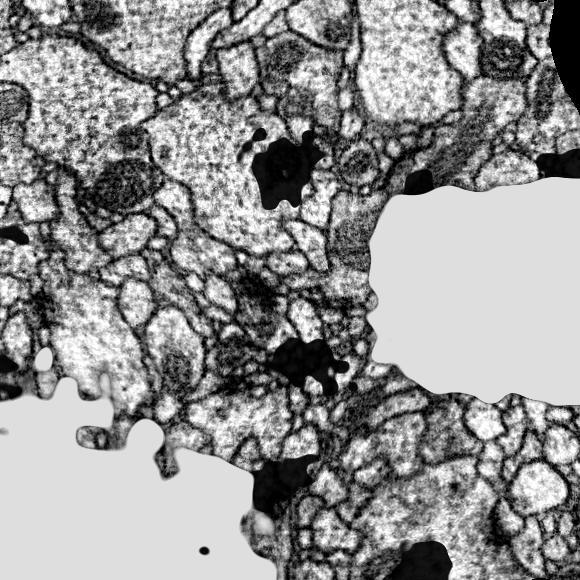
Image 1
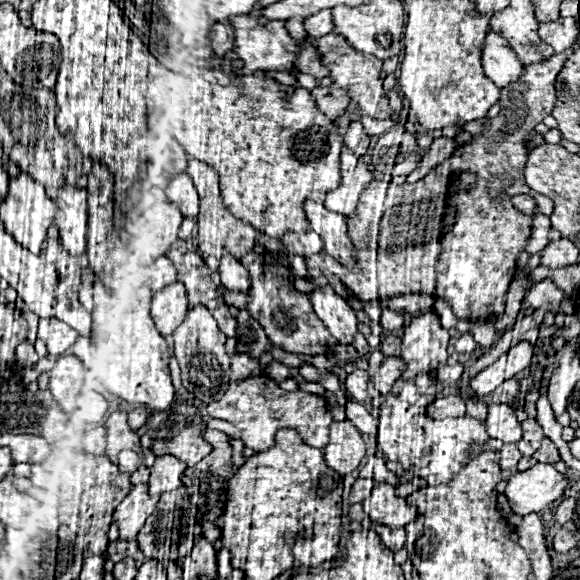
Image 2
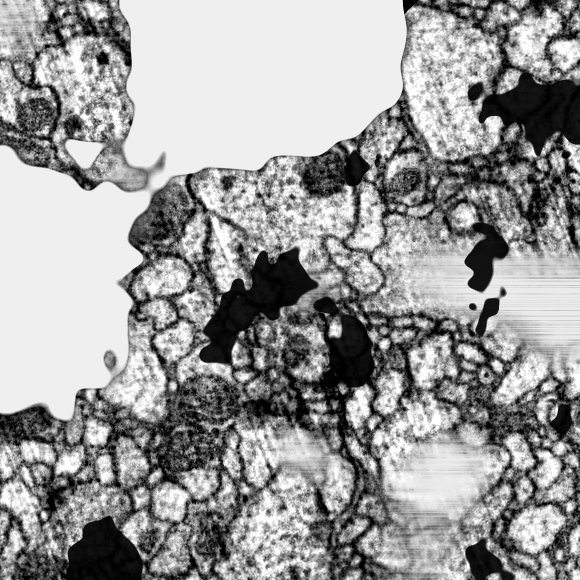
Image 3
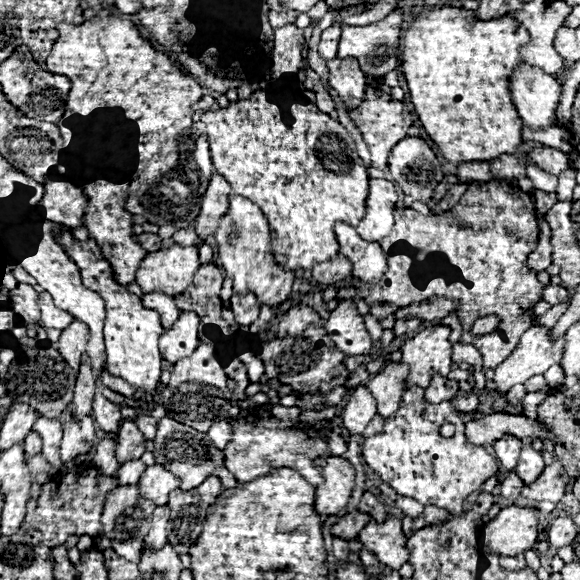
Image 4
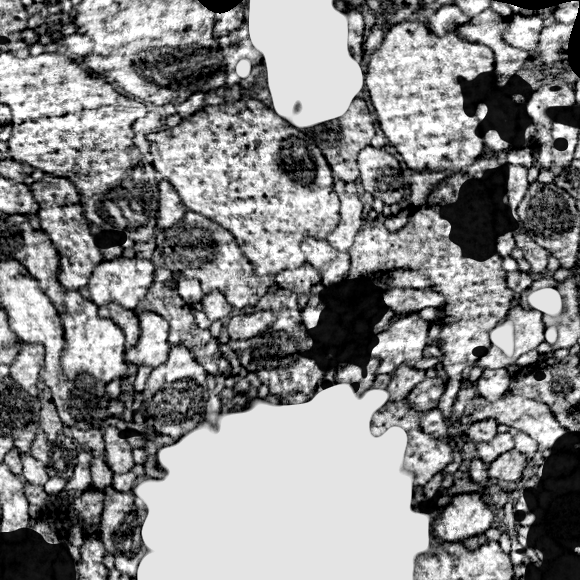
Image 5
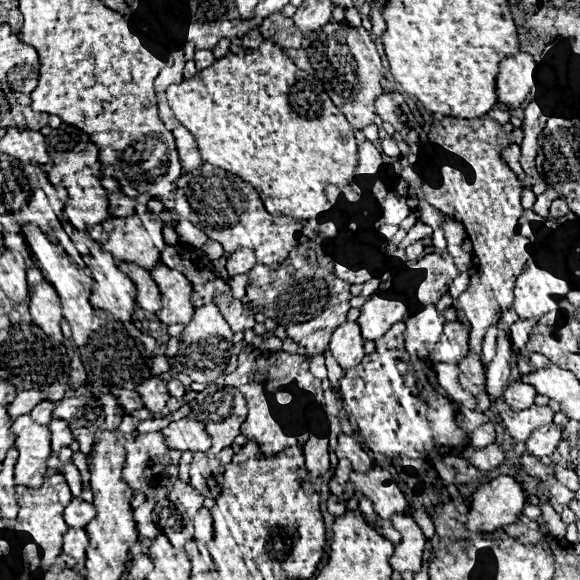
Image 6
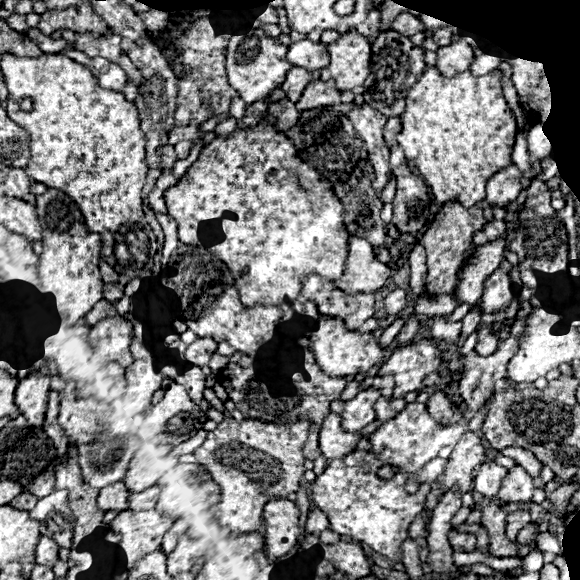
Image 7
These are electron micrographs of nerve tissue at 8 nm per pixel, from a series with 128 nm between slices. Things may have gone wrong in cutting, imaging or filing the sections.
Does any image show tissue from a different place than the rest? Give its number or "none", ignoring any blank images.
none

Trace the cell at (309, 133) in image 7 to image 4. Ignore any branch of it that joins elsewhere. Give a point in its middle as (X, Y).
(381, 120)

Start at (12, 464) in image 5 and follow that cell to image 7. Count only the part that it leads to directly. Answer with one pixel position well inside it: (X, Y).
(26, 502)

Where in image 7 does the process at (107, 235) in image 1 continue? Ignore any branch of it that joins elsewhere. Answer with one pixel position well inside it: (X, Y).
(113, 337)

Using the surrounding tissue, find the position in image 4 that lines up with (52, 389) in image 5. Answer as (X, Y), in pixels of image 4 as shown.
(93, 363)

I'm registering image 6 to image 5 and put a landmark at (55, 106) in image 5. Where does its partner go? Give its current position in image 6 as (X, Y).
(81, 48)

